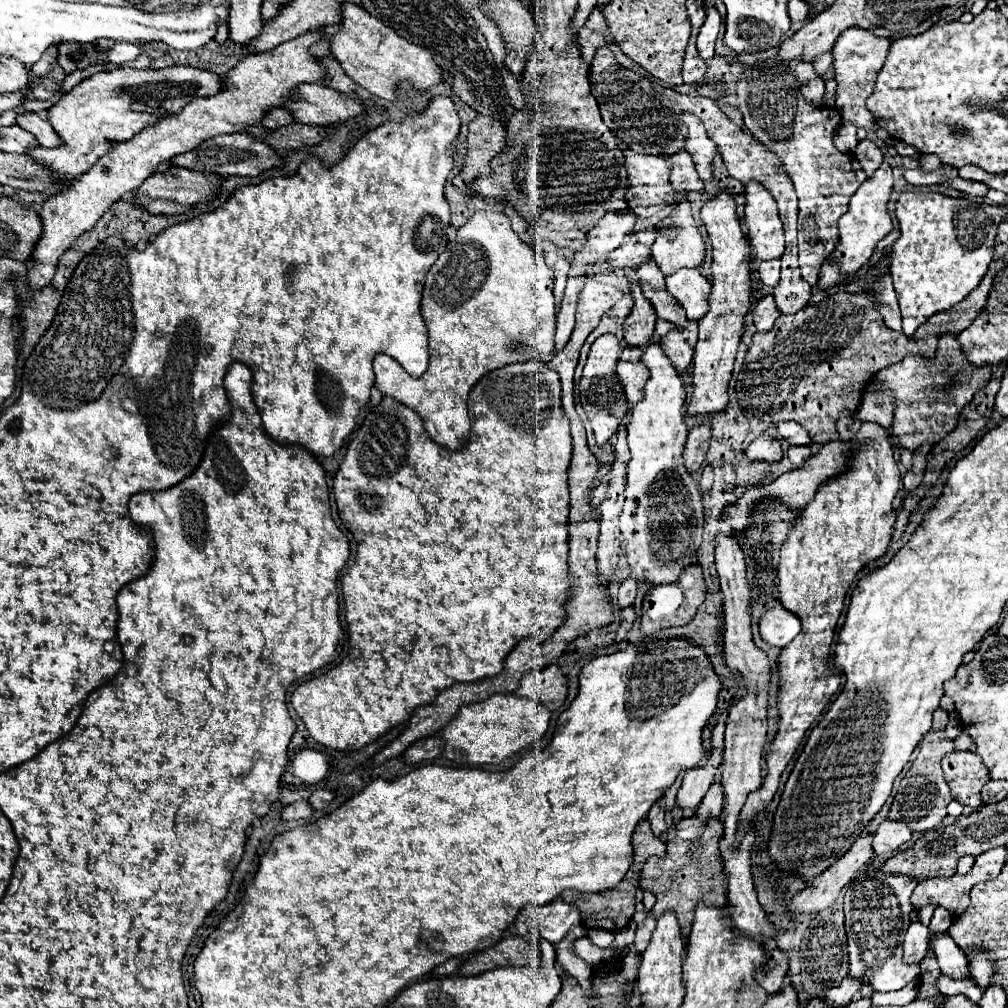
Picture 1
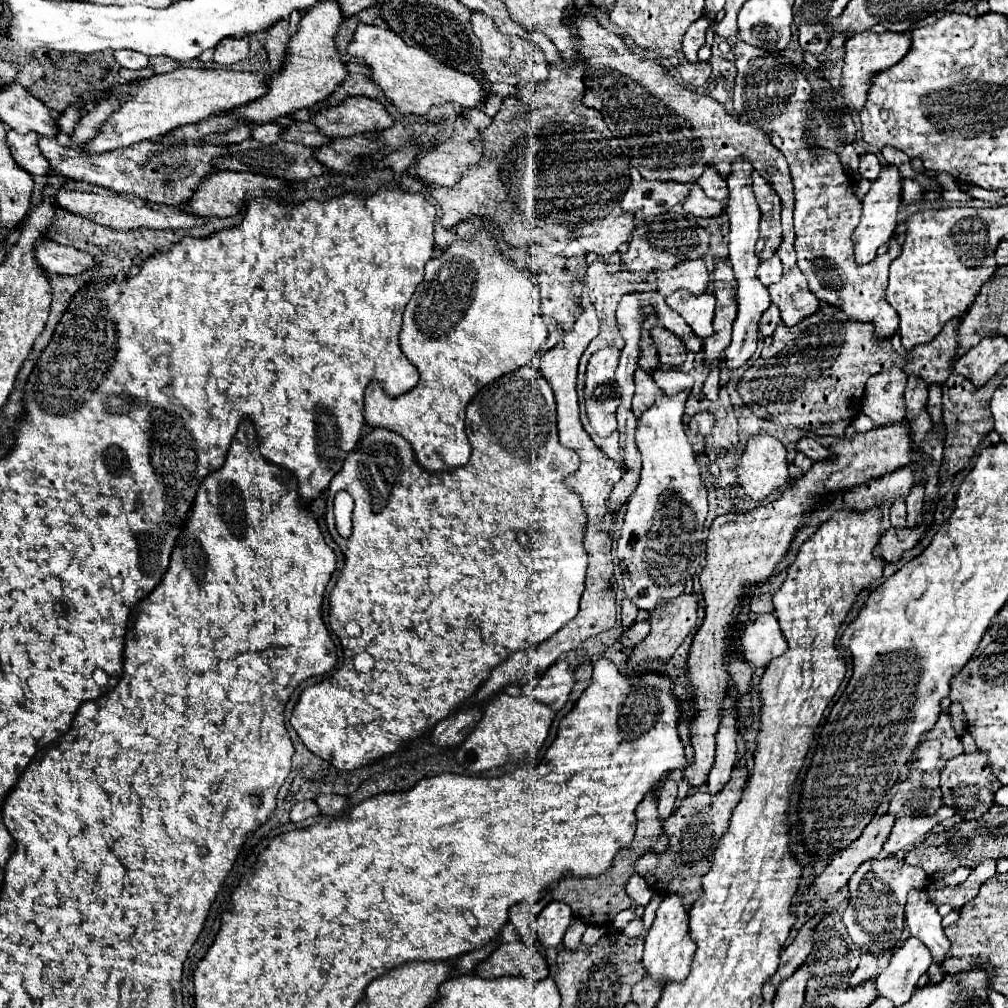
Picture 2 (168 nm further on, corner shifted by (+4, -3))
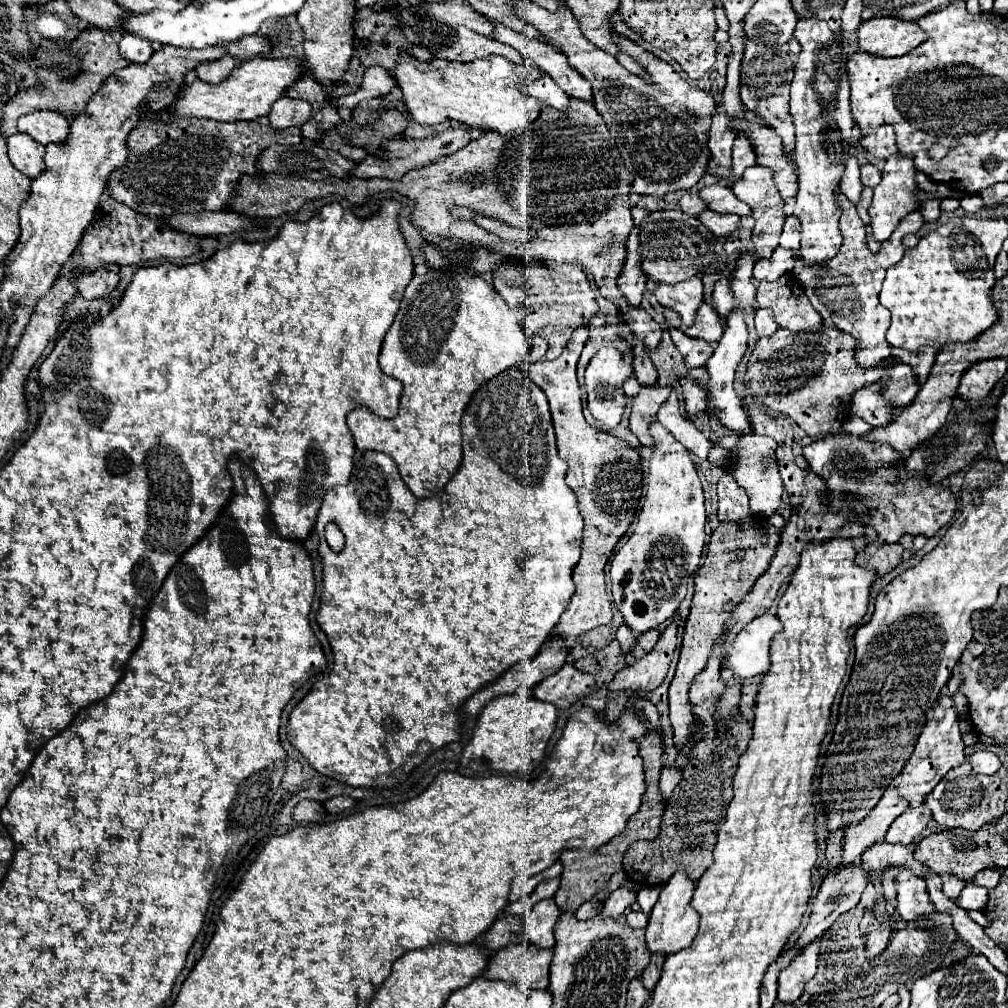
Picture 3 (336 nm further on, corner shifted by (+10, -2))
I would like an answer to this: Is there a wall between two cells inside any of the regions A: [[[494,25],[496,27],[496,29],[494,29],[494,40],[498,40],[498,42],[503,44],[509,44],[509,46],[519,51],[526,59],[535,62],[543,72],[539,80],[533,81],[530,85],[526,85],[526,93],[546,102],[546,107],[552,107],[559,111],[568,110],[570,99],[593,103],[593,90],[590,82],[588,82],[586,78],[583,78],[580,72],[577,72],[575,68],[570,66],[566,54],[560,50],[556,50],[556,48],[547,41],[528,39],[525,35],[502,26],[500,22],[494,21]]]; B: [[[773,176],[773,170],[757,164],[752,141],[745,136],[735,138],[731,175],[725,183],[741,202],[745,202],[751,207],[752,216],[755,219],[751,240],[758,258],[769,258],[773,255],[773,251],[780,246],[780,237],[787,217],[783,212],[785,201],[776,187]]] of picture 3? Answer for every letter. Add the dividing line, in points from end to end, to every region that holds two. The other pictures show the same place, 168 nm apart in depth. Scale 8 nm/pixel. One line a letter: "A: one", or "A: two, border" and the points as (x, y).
A: two, border (543, 72), (556, 84), (570, 98)
B: two, border (756, 165), (749, 166), (730, 187)

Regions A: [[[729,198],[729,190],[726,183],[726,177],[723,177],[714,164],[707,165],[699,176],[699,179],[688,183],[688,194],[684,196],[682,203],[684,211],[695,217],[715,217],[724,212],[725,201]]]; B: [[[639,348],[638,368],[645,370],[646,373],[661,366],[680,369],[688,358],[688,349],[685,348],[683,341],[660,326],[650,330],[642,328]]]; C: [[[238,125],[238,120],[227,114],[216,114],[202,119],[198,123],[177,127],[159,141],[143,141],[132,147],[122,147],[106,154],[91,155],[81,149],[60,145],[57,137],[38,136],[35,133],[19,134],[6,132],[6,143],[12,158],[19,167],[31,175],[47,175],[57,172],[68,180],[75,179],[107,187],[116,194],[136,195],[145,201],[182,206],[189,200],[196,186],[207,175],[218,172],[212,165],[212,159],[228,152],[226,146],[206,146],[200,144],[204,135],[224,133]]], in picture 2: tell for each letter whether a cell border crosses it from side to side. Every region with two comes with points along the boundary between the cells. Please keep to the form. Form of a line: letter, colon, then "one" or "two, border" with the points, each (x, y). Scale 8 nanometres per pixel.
A: two, border (696, 179), (696, 182), (708, 196), (724, 202)
B: two, border (650, 330), (650, 337), (661, 365)
C: two, border (40, 136), (37, 143), (39, 150), (48, 163), (50, 171)

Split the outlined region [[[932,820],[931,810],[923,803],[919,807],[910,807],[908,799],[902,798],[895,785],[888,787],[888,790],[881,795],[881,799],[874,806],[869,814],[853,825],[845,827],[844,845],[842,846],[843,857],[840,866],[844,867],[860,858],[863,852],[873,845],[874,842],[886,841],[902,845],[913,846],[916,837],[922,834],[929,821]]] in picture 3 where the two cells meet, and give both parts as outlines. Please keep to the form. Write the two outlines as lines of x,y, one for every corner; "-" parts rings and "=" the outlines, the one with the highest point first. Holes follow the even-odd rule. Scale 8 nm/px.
895,785
881,795
881,799
869,814
853,825
845,827
843,857
840,866
844,867
860,858
874,842
885,841
886,832
895,818
910,808
908,799
902,798
=
923,803
919,807
910,807
888,828
885,841
913,846
916,837
922,834
929,821
932,820
931,810

